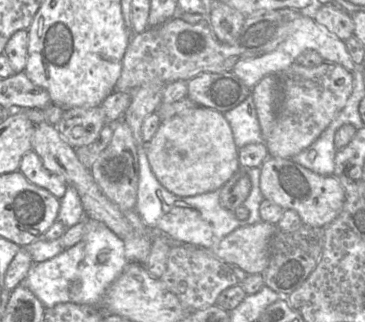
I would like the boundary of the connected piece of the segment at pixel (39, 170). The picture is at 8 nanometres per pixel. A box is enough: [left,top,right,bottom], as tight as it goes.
[19,150,67,199]

